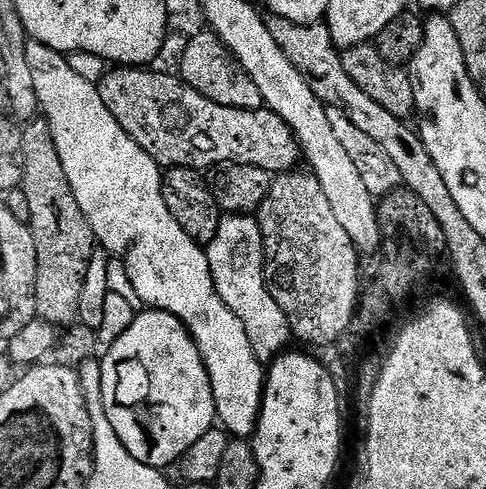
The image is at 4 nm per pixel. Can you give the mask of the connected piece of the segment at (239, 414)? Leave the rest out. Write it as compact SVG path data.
M30 41L26 45L26 61L30 65L34 80L34 93L38 93L42 118L50 125L54 145L58 145L58 157L62 157L62 169L66 169L66 181L78 201L78 209L90 221L90 229L96 236L96 242L109 256L120 259L130 273L130 282L138 292L140 303L153 311L165 311L186 325L192 334L192 340L198 345L202 361L208 370L210 385L214 389L216 417L219 426L229 436L251 440L256 433L260 406L264 400L265 368L256 358L254 349L250 349L250 337L242 329L242 321L230 313L226 301L218 297L214 277L210 273L210 261L207 250L196 243L174 221L170 209L166 209L164 200L164 181L162 168L143 151L118 125L114 113L102 105L100 88L95 83L78 77L70 69L67 58L61 52L46 45Z

